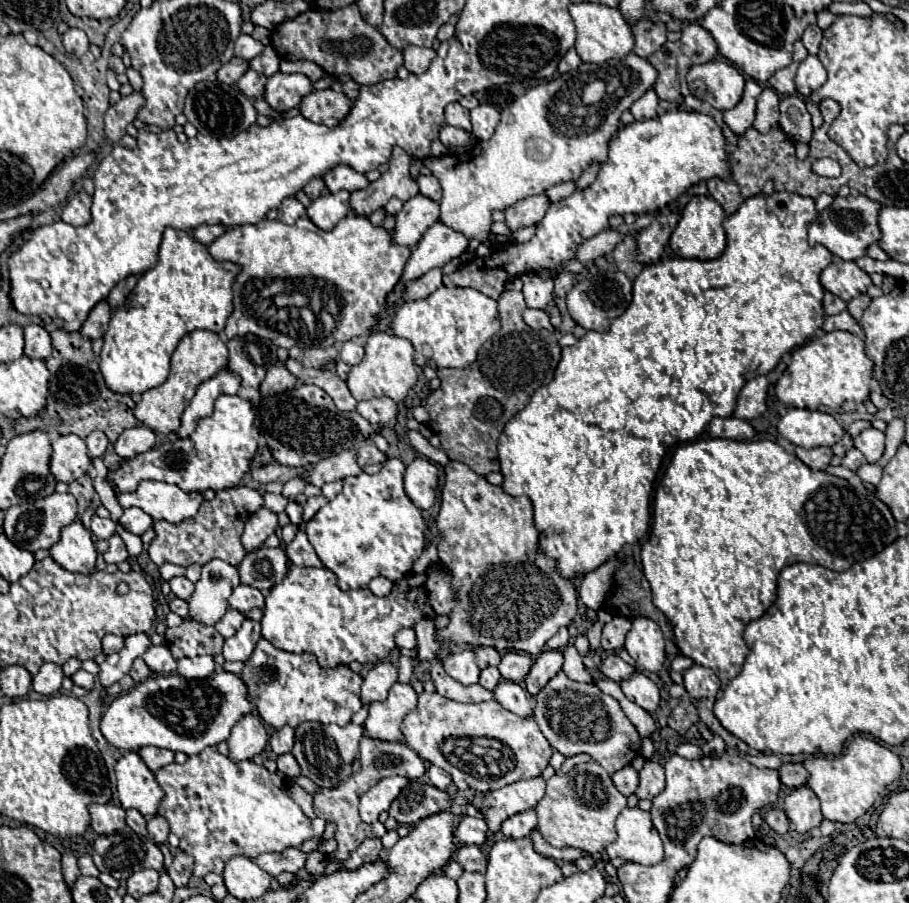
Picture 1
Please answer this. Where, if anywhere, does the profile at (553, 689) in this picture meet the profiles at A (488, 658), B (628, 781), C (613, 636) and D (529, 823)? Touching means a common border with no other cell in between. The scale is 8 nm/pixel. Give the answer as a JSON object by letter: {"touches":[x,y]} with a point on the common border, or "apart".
{"A":"apart","B":{"touches":[620,769]},"C":"apart","D":"apart"}

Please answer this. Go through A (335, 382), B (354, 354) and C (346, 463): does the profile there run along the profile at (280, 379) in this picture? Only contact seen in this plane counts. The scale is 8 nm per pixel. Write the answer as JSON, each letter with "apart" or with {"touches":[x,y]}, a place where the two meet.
{"A":{"touches":[291,373]},"B":"apart","C":"apart"}

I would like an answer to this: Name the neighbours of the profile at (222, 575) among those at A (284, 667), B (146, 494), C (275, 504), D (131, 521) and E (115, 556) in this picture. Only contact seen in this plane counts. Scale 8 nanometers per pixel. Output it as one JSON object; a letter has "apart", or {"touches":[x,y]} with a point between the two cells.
{"A":"apart","B":"apart","C":"apart","D":"apart","E":"apart"}

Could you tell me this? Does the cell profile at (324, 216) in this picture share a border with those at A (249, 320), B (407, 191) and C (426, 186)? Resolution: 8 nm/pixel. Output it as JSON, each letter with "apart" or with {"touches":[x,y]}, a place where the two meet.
{"A":{"touches":[324,229]},"B":{"touches":[349,202]},"C":"apart"}

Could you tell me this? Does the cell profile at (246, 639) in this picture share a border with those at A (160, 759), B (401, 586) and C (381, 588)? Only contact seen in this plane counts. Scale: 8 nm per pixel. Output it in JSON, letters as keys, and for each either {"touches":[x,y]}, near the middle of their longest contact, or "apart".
{"A":"apart","B":{"touches":[260,628]},"C":"apart"}

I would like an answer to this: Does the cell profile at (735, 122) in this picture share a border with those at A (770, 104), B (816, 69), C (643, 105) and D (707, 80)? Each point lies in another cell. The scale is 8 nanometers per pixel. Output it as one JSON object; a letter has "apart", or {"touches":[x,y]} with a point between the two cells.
{"A":{"touches":[755,106]},"B":"apart","C":"apart","D":{"touches":[740,99]}}

